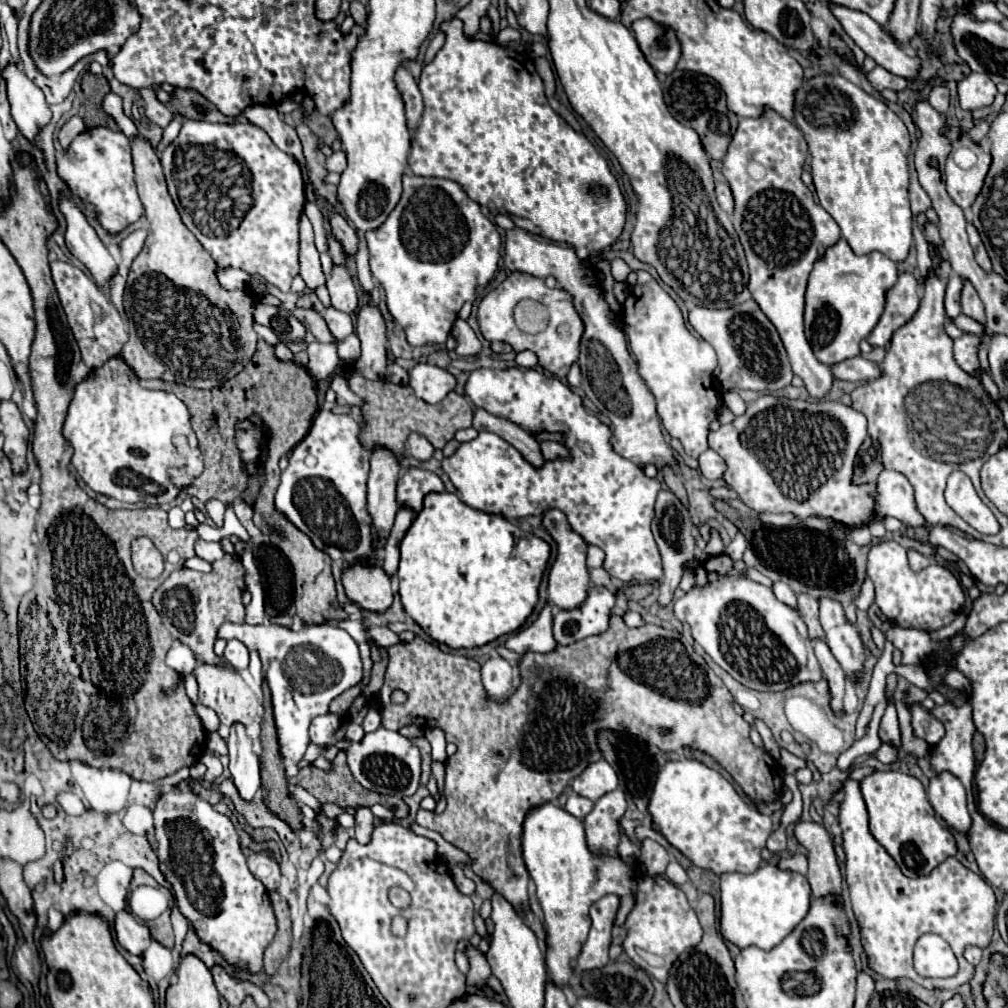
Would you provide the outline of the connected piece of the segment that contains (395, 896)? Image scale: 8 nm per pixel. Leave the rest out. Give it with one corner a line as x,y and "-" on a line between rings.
392,888
389,891
389,899
392,904
401,904
405,906
407,906
406,904
410,905
411,902
410,895
402,888

